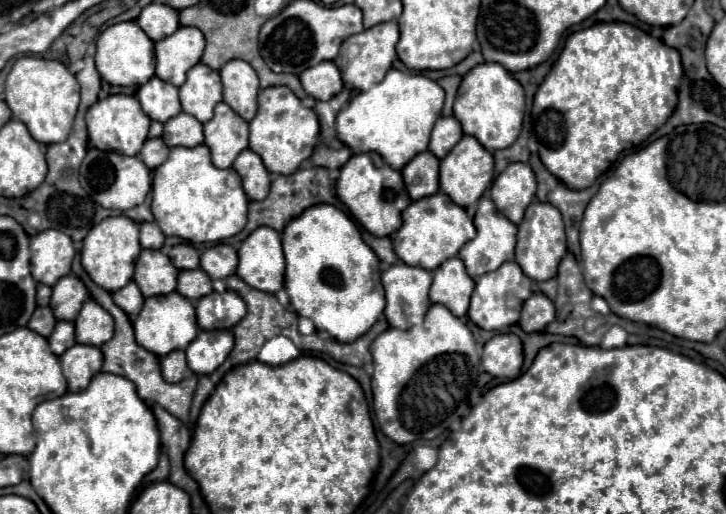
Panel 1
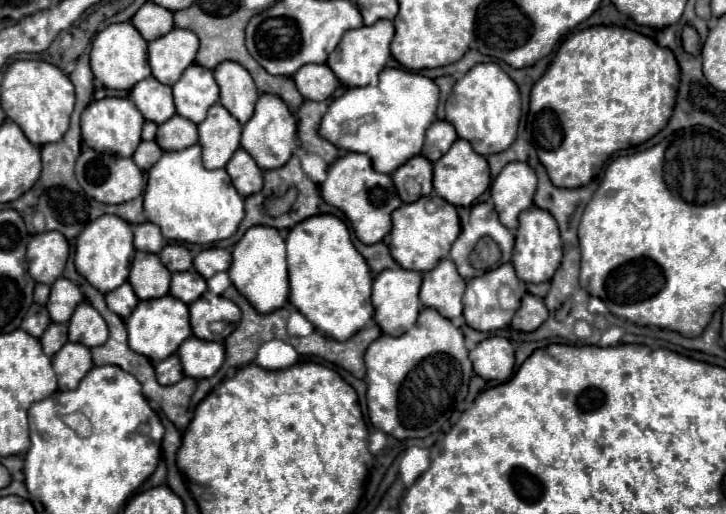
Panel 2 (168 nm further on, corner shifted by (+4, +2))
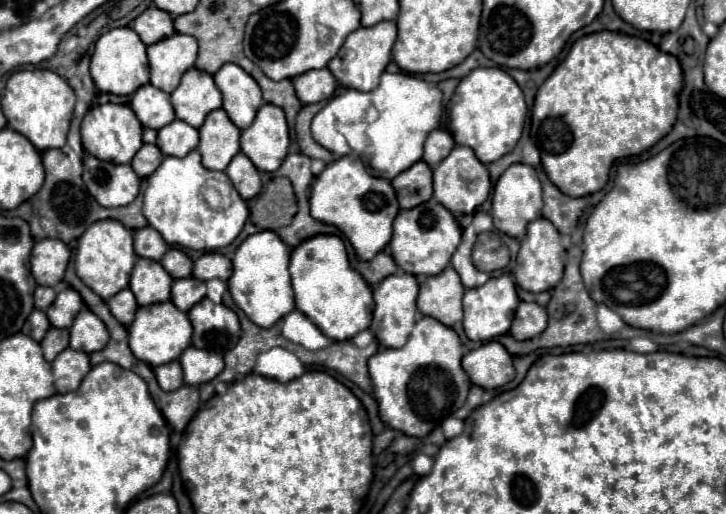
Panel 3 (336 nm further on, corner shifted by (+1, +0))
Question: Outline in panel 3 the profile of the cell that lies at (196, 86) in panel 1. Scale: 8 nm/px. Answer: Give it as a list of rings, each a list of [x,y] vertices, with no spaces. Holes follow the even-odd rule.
[[[190,68],[172,92],[172,106],[176,110],[176,118],[200,128],[206,114],[222,106],[222,94],[208,72]]]

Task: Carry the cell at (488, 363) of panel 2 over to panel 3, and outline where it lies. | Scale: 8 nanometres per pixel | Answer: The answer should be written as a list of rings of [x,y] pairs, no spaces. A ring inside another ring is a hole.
[[[496,340],[486,342],[476,350],[470,350],[462,358],[462,368],[468,372],[472,384],[486,390],[500,388],[512,382],[516,376],[510,352]]]

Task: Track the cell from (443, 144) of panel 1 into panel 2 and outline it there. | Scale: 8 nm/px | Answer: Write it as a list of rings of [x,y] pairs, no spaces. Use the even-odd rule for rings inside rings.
[[[437,120],[425,132],[425,148],[421,154],[427,156],[427,160],[435,162],[439,160],[439,156],[443,156],[443,152],[447,152],[447,148],[451,148],[455,140],[457,140],[455,128],[447,120]]]

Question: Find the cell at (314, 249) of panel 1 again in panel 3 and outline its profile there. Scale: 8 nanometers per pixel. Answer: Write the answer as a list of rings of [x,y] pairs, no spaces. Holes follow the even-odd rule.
[[[316,234],[300,242],[290,256],[290,276],[296,296],[296,308],[302,310],[328,338],[350,340],[370,328],[372,322],[372,288],[352,270],[344,240],[336,234]]]

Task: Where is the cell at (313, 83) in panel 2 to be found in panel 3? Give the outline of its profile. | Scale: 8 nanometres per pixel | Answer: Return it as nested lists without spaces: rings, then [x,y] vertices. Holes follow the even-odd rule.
[[[328,68],[308,70],[306,74],[300,74],[298,78],[292,78],[292,82],[294,82],[298,98],[304,104],[322,102],[322,100],[330,98],[336,90],[336,78],[332,76],[332,72]]]

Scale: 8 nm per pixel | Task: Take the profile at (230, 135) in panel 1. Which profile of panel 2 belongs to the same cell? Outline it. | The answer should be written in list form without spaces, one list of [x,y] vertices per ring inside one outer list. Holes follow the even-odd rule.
[[[213,104],[207,118],[199,124],[199,146],[203,148],[203,166],[209,170],[225,168],[239,148],[241,124],[221,104]]]

